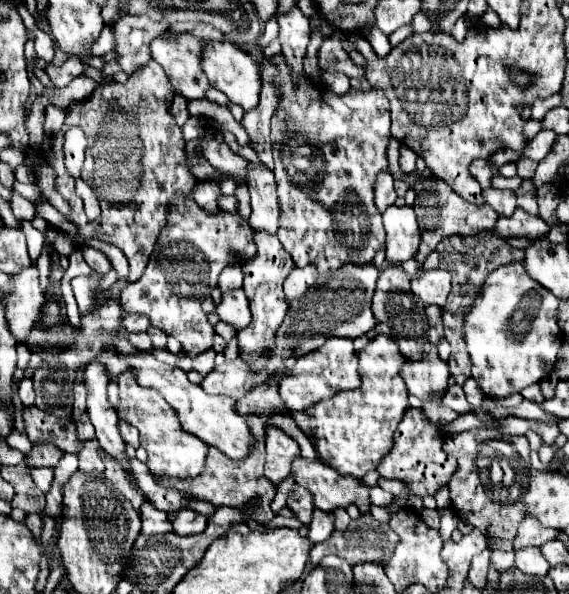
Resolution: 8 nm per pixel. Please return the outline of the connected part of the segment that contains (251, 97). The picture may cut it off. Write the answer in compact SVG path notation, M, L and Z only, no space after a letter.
M206 41L206 45L202 45L202 71L206 73L210 87L222 91L230 99L230 103L240 105L244 111L250 111L254 109L254 105L258 105L258 95L262 89L260 67L238 45L230 41Z

